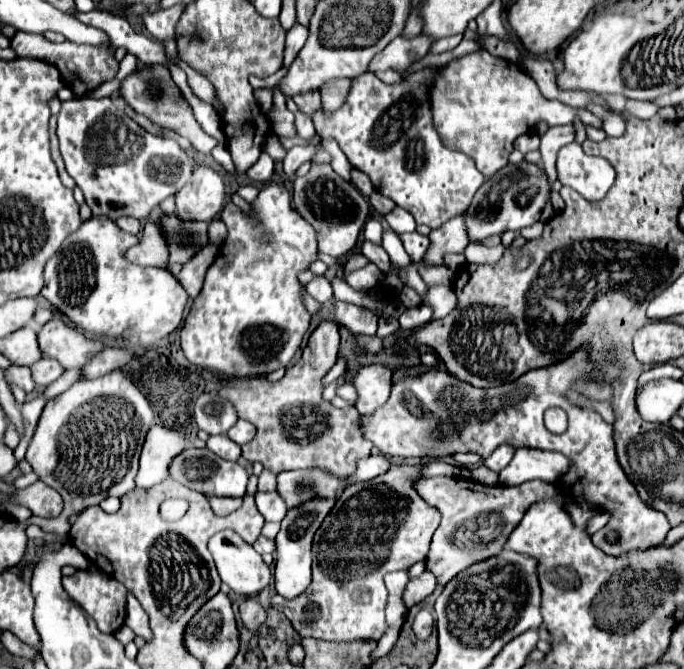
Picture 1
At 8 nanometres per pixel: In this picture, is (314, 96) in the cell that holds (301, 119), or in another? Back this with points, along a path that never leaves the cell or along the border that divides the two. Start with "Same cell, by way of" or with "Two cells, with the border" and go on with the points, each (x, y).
Two cells, with the border (292, 98), (294, 100), (294, 103), (298, 105), (298, 109), (300, 109), (300, 111), (302, 111), (306, 115), (311, 116)

